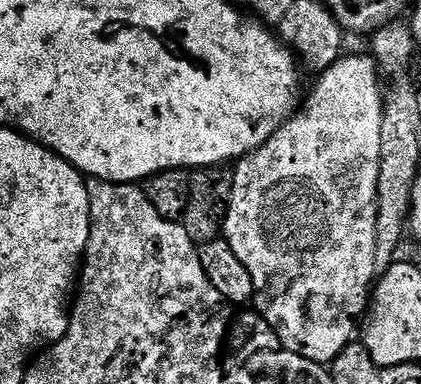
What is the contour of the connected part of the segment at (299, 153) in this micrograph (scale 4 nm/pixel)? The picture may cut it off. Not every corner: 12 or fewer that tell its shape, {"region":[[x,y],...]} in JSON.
{"region":[[319,72],[235,164],[222,235],[331,365],[378,275],[382,76]]}

